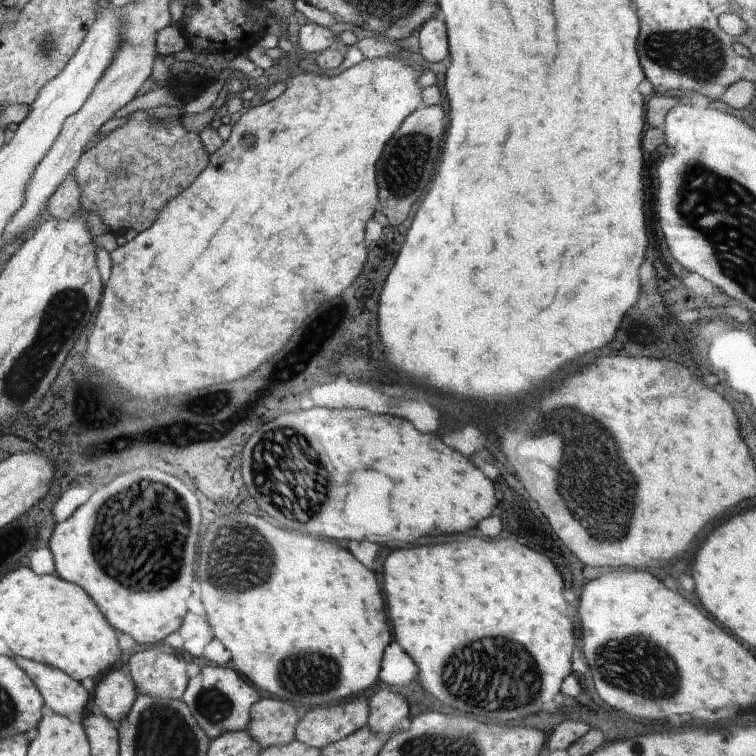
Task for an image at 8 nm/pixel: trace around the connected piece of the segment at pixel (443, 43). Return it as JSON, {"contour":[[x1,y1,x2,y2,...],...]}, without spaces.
{"contour":[[439,19,428,20,420,31,420,54,428,62,442,62,449,55,447,27]]}

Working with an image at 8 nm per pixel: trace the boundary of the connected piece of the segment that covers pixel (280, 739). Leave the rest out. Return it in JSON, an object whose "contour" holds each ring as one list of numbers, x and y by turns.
{"contour":[[275,697,259,699,252,704,246,732,261,749,286,745,295,740,299,720,295,704]]}

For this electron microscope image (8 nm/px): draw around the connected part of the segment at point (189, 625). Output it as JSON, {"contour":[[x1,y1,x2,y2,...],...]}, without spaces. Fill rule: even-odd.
{"contour":[[188,612,178,630,184,641,183,651,201,658,204,648,213,640,211,627,206,619]]}

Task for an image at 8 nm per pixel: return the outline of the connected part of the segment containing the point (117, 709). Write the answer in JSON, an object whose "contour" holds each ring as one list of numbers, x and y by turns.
{"contour":[[116,668,106,672,97,685,94,701,102,716,118,725,128,716,137,695,132,679]]}

